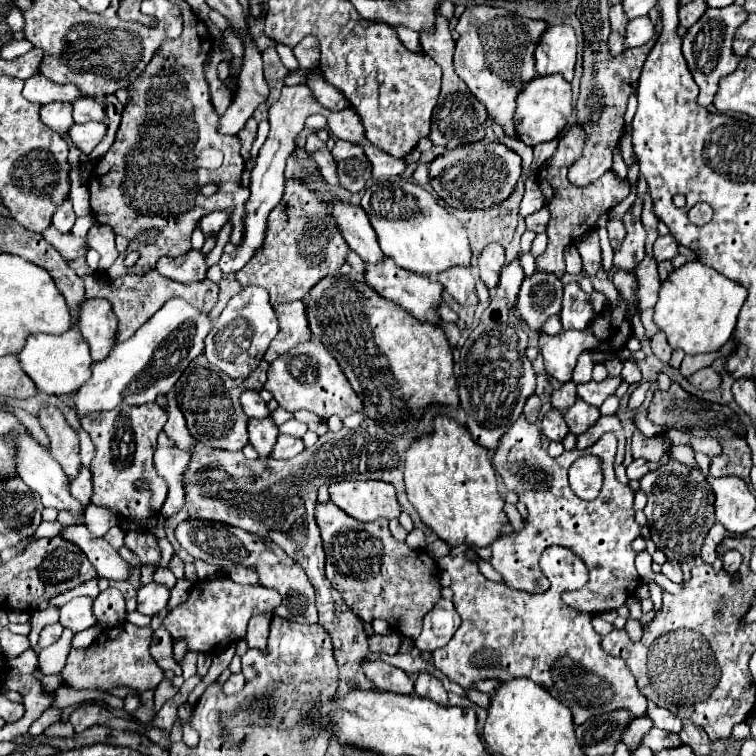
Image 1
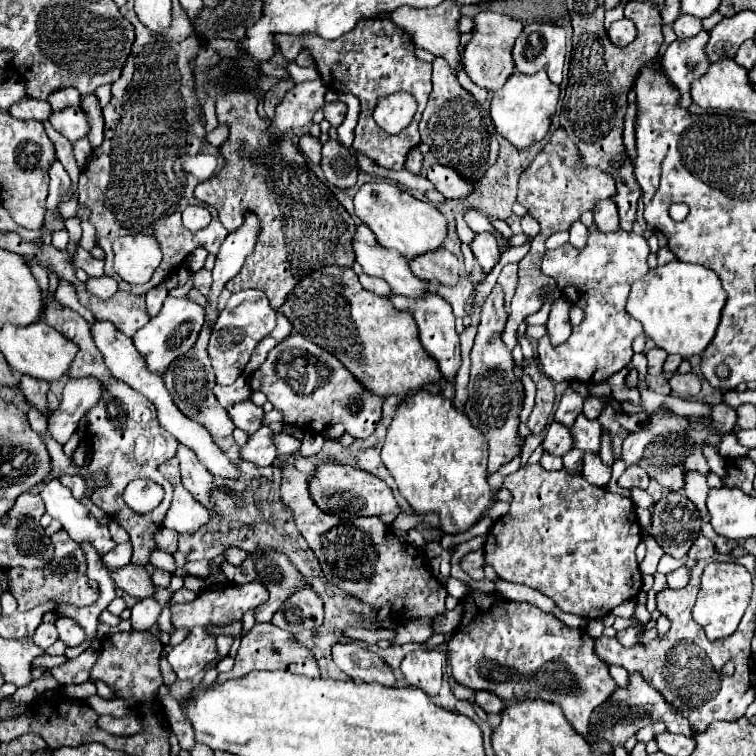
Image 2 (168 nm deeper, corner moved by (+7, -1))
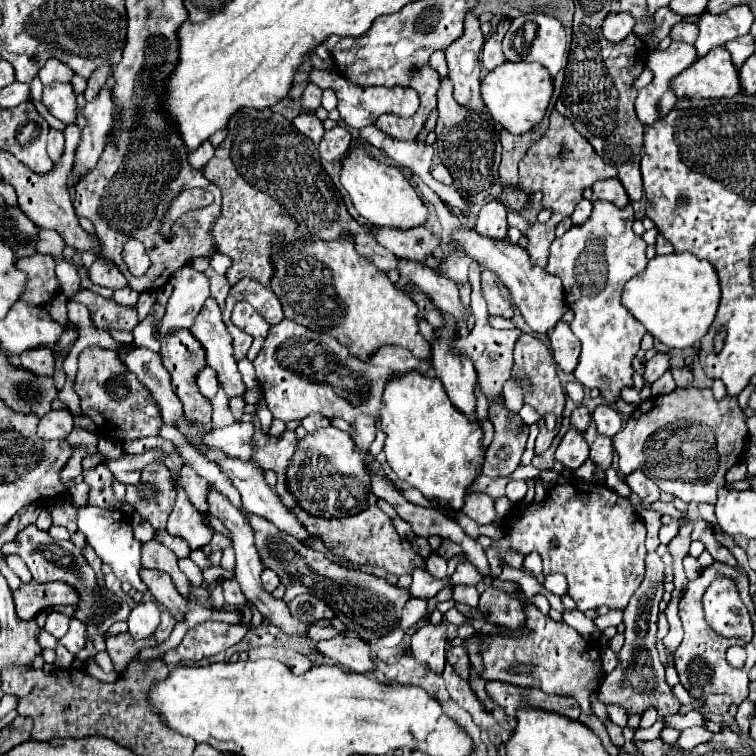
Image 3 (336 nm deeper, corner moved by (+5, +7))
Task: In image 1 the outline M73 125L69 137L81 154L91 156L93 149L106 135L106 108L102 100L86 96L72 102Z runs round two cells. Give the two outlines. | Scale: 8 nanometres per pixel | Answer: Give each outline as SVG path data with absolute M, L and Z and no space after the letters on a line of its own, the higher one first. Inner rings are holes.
M86 96L72 102L73 124L105 122L106 108L102 100Z
M91 122L84 124L73 124L70 127L69 137L72 138L81 154L91 156L93 149L102 141L106 135L107 126L105 122Z

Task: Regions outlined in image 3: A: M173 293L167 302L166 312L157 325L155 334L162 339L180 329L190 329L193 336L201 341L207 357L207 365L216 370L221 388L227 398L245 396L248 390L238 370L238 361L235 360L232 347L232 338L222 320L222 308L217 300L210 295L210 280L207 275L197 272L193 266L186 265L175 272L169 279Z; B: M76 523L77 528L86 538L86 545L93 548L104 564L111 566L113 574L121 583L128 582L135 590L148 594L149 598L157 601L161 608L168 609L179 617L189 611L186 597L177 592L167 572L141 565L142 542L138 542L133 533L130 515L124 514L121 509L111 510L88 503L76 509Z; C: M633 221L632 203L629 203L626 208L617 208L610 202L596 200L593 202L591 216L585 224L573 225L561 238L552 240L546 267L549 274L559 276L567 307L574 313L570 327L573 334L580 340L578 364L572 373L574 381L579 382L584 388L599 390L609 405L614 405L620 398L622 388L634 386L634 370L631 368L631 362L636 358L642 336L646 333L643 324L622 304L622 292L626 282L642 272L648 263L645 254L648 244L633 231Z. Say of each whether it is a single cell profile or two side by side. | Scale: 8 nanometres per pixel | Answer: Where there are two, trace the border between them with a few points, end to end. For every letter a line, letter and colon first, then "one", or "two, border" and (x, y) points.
A: two, border (209, 294), (200, 311), (190, 328)
B: two, border (144, 567), (138, 574), (148, 593)
C: one

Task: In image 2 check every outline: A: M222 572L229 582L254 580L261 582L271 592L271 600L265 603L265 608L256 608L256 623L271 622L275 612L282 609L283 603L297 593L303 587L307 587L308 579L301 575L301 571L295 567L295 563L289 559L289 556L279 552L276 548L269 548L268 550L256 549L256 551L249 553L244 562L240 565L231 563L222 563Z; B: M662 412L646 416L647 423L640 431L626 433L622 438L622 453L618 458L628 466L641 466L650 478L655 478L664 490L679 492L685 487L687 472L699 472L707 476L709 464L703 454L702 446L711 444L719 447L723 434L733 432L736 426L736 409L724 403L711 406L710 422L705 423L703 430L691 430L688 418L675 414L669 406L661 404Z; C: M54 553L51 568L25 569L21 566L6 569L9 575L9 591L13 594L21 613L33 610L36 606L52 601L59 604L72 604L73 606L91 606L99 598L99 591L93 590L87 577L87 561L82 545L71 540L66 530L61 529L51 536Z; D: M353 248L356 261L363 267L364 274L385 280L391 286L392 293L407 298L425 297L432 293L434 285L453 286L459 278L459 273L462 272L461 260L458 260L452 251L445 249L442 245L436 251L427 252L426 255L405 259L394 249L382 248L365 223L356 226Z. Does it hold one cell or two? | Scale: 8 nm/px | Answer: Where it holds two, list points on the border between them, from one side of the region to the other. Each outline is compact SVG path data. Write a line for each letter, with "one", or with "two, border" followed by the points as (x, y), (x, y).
A: one
B: one
C: one
D: two, border (408, 259), (410, 271), (421, 279), (427, 279), (433, 285)

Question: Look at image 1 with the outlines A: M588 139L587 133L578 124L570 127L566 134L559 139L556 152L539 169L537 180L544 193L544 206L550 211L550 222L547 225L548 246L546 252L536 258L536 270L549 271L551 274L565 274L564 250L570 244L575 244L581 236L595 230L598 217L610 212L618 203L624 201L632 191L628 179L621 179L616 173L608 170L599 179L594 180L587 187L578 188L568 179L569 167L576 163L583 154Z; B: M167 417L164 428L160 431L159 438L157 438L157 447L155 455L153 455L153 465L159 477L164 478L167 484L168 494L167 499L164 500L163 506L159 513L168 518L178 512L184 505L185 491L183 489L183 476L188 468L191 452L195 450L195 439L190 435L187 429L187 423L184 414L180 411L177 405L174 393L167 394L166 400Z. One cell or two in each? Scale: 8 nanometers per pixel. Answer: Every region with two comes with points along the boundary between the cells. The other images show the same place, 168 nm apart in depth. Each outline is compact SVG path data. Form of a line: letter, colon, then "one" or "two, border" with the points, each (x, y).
A: one
B: two, border (163, 430), (178, 446), (190, 452)

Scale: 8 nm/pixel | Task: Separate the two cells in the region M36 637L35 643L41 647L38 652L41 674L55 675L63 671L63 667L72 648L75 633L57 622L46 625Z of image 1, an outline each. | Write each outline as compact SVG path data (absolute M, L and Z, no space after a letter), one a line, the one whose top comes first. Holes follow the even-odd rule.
M57 622L49 625L46 625L39 633L39 637L36 637L35 643L41 647L41 649L48 648L48 646L53 645L60 639L64 626L61 623Z
M64 628L60 639L56 643L38 652L41 674L55 675L55 673L60 674L60 671L63 671L69 651L72 648L74 635L74 631Z

